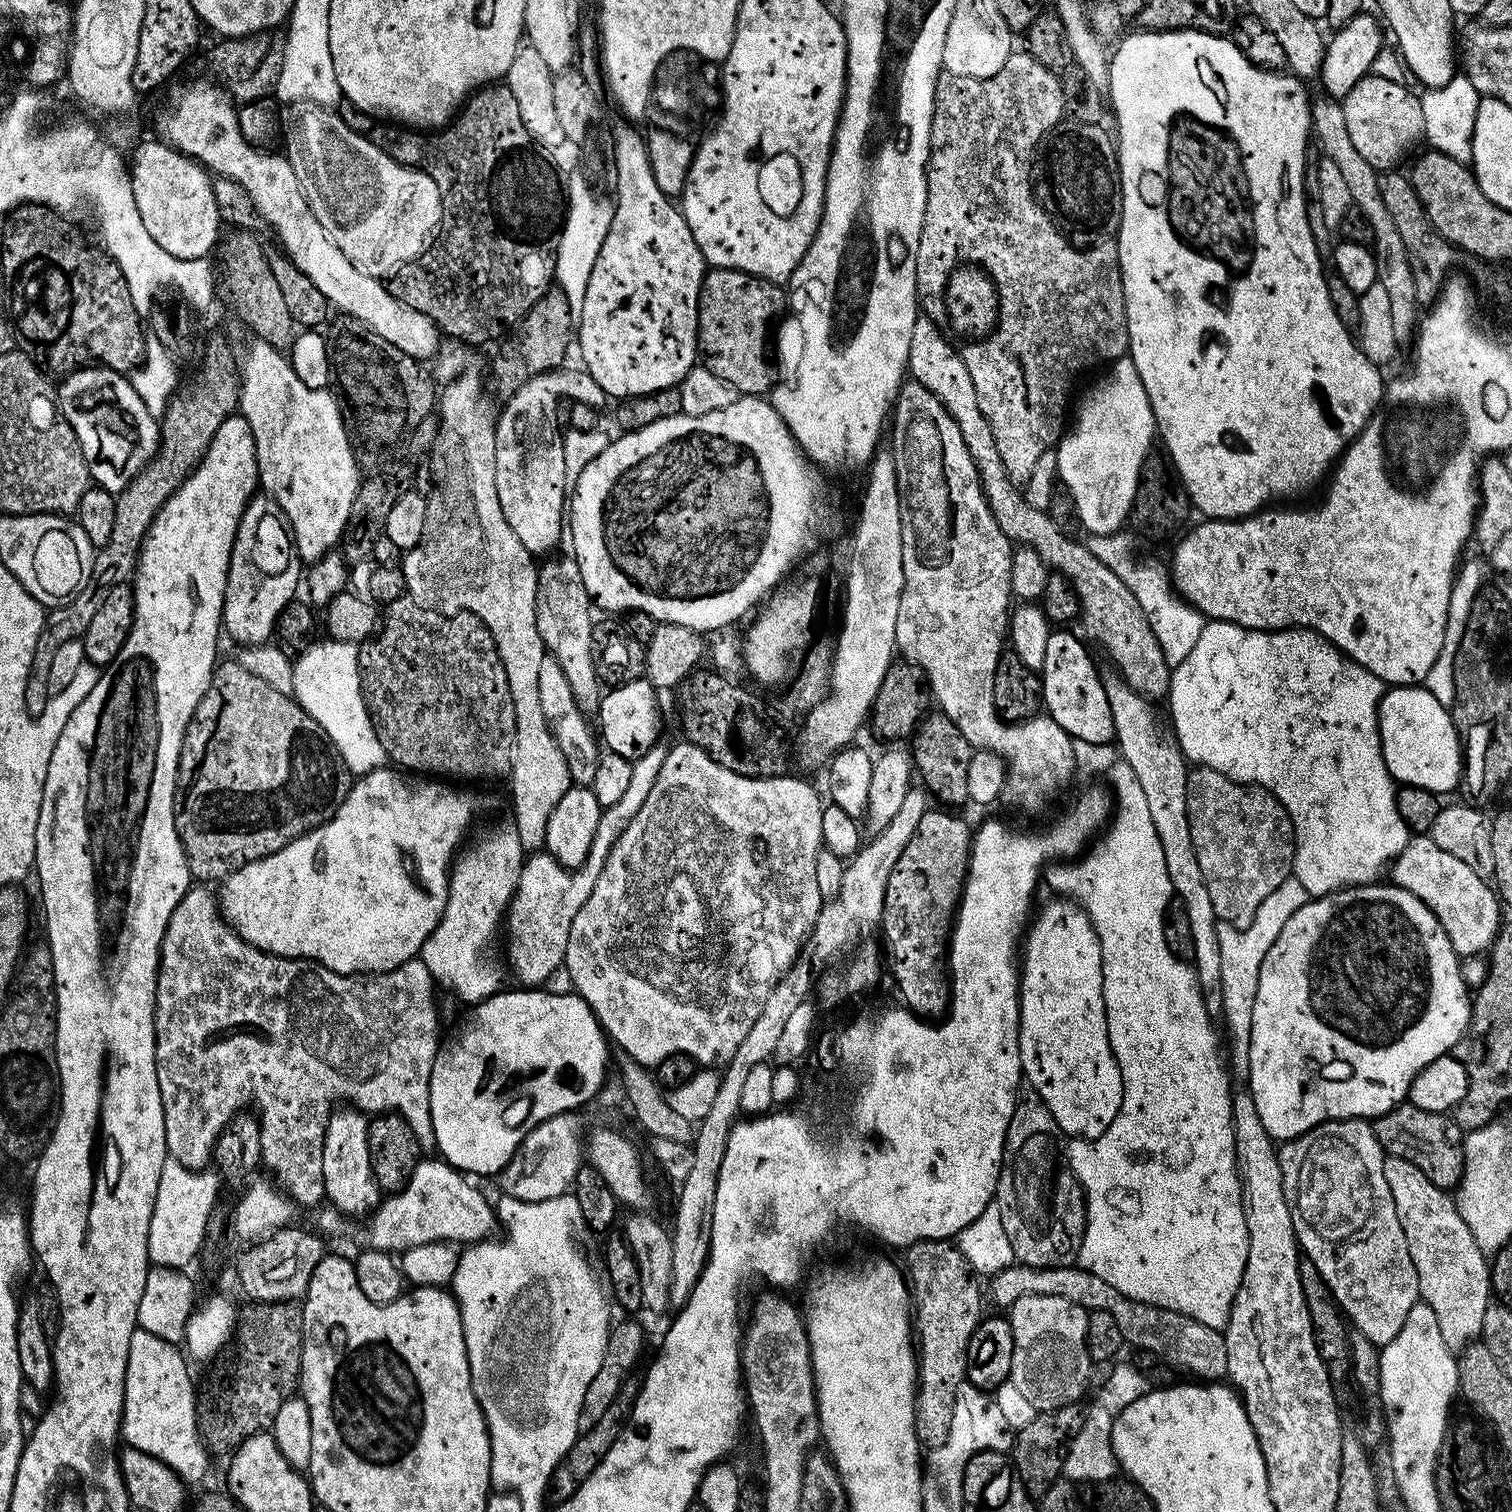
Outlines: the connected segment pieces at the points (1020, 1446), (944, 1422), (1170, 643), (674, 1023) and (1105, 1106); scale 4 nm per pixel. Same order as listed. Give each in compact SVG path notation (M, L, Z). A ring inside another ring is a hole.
M1079 1403L1067 1404L1054 1410L1037 1412L1026 1426L1015 1433L1010 1449L1010 1459L1016 1474L1024 1484L1028 1495L1033 1498L1043 1496L1055 1480L1061 1479L1064 1455L1068 1452L1068 1441L1072 1433L1084 1421L1084 1412Z
M922 1240L919 1244L909 1247L906 1255L908 1257L902 1260L903 1267L906 1269L906 1279L910 1285L910 1295L912 1298L912 1306L914 1309L914 1340L918 1345L918 1391L916 1394L916 1433L920 1439L921 1445L925 1449L931 1450L942 1446L942 1442L946 1442L946 1437L950 1435L950 1421L954 1419L954 1402L958 1394L958 1386L965 1383L966 1380L966 1354L970 1346L970 1334L974 1334L974 1330L980 1324L982 1319L982 1311L980 1312L980 1292L982 1296L982 1288L975 1284L974 1273L971 1264L966 1262L966 1258L961 1254L959 1247L952 1240Z
M1121 530L1109 535L1089 535L1085 544L1090 552L1104 566L1108 566L1114 574L1117 574L1118 578L1121 578L1122 582L1125 583L1126 588L1134 594L1134 598L1138 600L1143 613L1146 614L1150 628L1152 628L1152 632L1154 632L1154 636L1162 648L1166 664L1170 669L1177 668L1197 645L1206 618L1175 592L1170 581L1169 569L1165 563L1163 565L1156 558L1140 562L1136 559L1134 544L1126 533L1127 531Z
M687 742L671 745L666 754L666 762L662 762L662 770L658 770L658 778L646 794L646 802L634 814L634 818L626 830L614 842L610 854L606 858L606 866L598 876L595 889L590 890L590 898L574 914L570 922L570 939L566 942L563 971L568 971L572 979L571 987L577 996L581 996L592 1007L592 1013L599 1020L601 1028L616 1044L637 1064L655 1066L675 1052L684 1052L693 1060L704 1066L712 1066L715 1060L727 1062L742 1046L742 1040L750 1034L750 1028L762 1014L762 1006L766 1006L766 998L770 998L770 990L792 969L801 955L802 949L816 924L816 919L826 900L818 890L818 854L824 843L822 838L822 814L824 804L820 796L804 780L796 776L743 776L734 774L734 770L726 770L726 766L718 766L711 760L704 748ZM632 976L642 983L648 984L644 992L652 996L660 992L656 1000L660 1004L632 1004Z
M1052 898L1048 905L1040 912L1040 921L1036 925L1031 925L1026 936L1026 947L1022 952L1022 975L1020 978L1020 1067L1025 1081L1030 1083L1031 1091L1035 1092L1050 1110L1050 1114L1055 1118L1056 1124L1060 1127L1061 1133L1072 1138L1082 1140L1093 1140L1098 1138L1114 1122L1118 1110L1122 1106L1122 1074L1118 1062L1112 1053L1110 1038L1108 1037L1108 1027L1106 1026L1106 1010L1102 1002L1102 946L1098 942L1098 934L1090 922L1087 912L1080 907L1079 903L1068 898Z

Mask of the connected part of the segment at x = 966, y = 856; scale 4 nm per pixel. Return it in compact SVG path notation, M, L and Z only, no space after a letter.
M930 810L922 814L918 827L910 837L910 842L906 842L906 850L898 858L898 863L894 865L894 870L890 870L890 882L886 882L886 898L882 906L882 914L878 921L878 928L884 931L884 948L888 951L888 968L892 971L892 980L896 983L896 988L900 991L903 1007L909 1012L915 1012L921 1018L940 1018L947 1013L950 1007L950 973L948 970L948 945L950 943L950 933L954 923L954 913L960 902L960 895L964 892L964 880L968 877L968 860L972 857L972 837L973 829L968 829L968 824L960 816L951 816L951 811L940 810L936 812Z

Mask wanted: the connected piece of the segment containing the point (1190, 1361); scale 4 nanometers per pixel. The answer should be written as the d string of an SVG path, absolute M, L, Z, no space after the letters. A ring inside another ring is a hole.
M1013 1262L997 1272L987 1281L986 1292L992 1295L992 1300L1000 1310L1011 1309L1018 1298L1027 1296L1053 1296L1066 1298L1066 1302L1074 1302L1078 1306L1094 1310L1106 1310L1118 1322L1118 1330L1122 1330L1122 1338L1129 1345L1142 1348L1166 1365L1182 1370L1187 1369L1200 1380L1216 1382L1228 1373L1226 1342L1223 1333L1216 1328L1206 1326L1196 1319L1190 1319L1177 1311L1166 1310L1146 1302L1138 1302L1134 1298L1126 1298L1110 1282L1102 1282L1098 1274L1090 1274L1079 1266L1067 1268L1031 1268L1019 1262ZM988 1284L988 1288L987 1288Z

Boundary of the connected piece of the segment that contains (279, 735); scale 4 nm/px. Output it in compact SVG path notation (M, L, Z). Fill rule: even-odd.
M228 658L228 661L217 663L210 686L206 694L198 702L198 706L192 715L192 721L188 723L188 729L182 742L180 751L180 765L176 775L176 829L178 838L182 842L184 857L188 863L188 869L192 871L192 879L196 882L224 881L230 874L234 874L242 866L246 866L255 860L264 860L270 854L282 850L290 842L294 842L299 836L312 832L318 826L322 826L326 821L331 820L333 814L342 806L342 802L348 796L348 791L354 783L353 773L348 771L344 765L344 759L340 757L336 747L332 745L332 739L306 714L302 705L297 704L289 693L274 690L270 682L262 682L258 674L250 674L246 666L237 664L235 659Z

